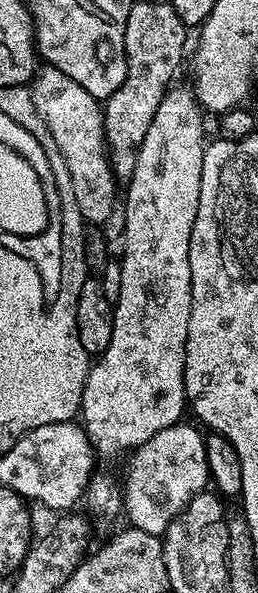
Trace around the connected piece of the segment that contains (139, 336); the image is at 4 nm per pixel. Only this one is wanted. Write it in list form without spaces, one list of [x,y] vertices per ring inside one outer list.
[[[193,88],[167,89],[160,107],[156,107],[148,135],[144,135],[144,143],[138,146],[136,167],[128,178],[127,185],[130,186],[124,199],[127,242],[120,258],[120,293],[118,301],[113,304],[112,339],[90,366],[80,410],[80,424],[99,458],[129,454],[152,435],[164,431],[164,427],[181,422],[182,408],[185,410],[188,405],[184,387],[192,283],[188,251],[192,223],[200,203],[200,179],[208,144],[208,136],[202,130],[202,117],[204,110],[194,96]]]

